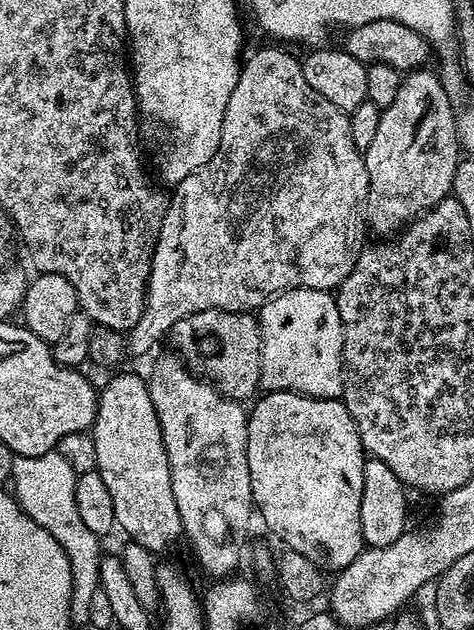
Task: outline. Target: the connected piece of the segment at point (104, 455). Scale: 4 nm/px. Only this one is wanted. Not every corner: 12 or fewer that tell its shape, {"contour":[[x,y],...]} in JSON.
{"contour":[[142,377],[98,391],[90,435],[115,524],[180,541],[161,424]]}

